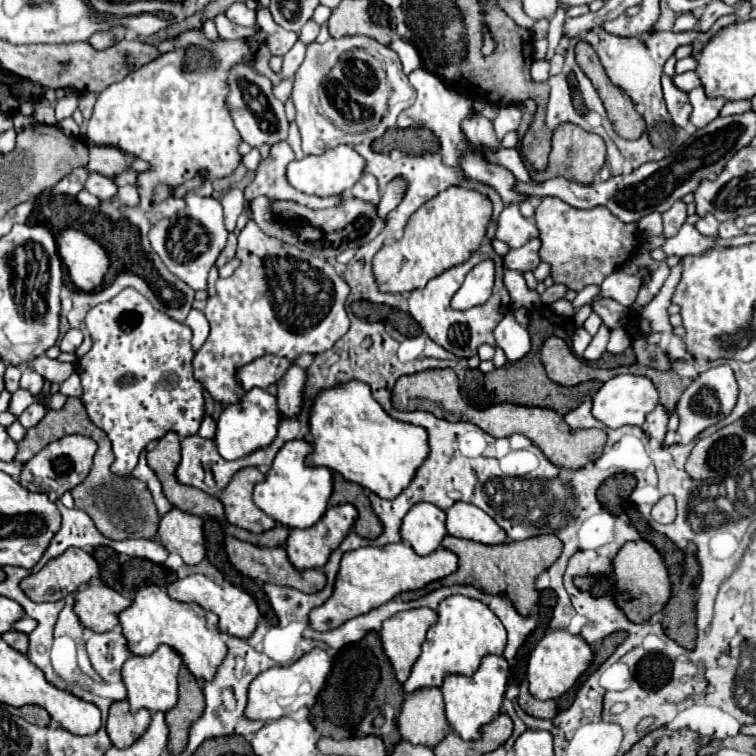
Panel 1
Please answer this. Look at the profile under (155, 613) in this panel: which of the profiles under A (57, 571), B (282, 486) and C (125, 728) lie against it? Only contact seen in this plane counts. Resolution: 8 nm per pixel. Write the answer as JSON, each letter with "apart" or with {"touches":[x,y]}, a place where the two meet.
{"A":"apart","B":"apart","C":"apart"}

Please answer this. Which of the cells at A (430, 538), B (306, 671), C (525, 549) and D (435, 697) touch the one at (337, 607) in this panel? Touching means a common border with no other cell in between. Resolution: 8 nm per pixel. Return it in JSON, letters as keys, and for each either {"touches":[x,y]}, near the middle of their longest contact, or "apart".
{"A":{"touches":[416,552]},"B":"apart","C":{"touches":[437,578]},"D":"apart"}

